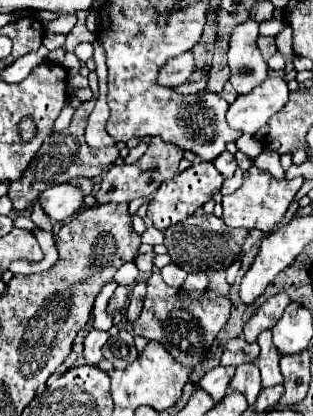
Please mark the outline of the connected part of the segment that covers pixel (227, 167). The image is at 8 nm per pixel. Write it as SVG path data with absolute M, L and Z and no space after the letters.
M222 152L216 160L214 160L214 166L218 168L218 172L228 180L234 176L234 170L236 170L236 158L230 154L230 152Z

